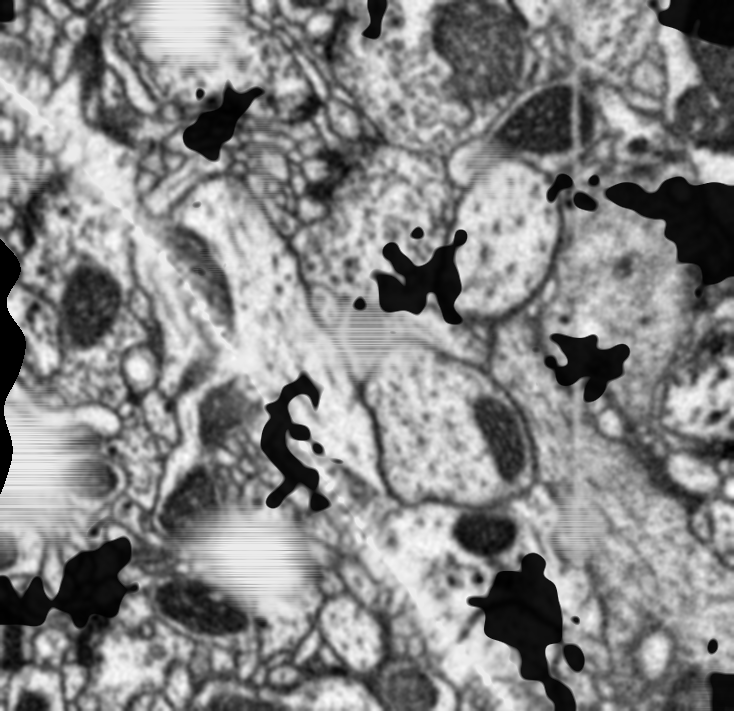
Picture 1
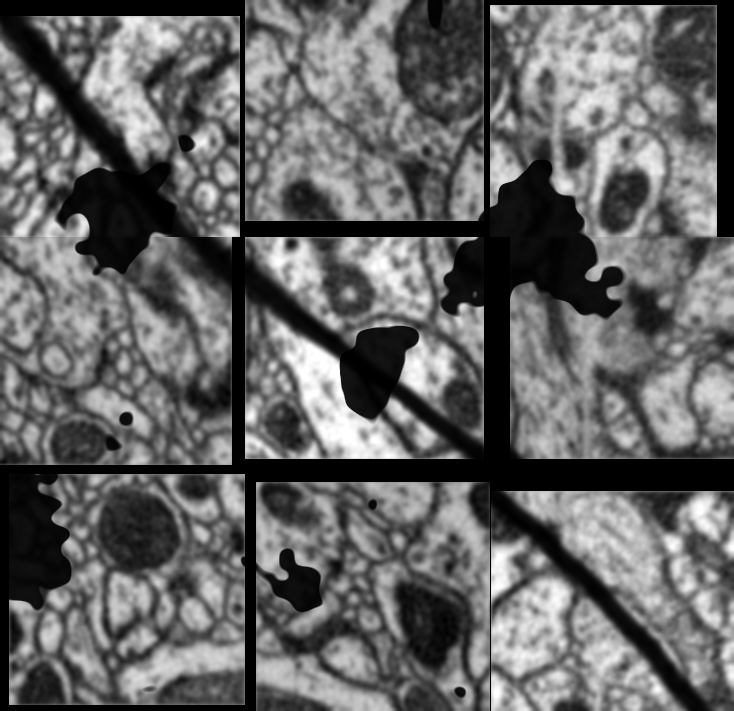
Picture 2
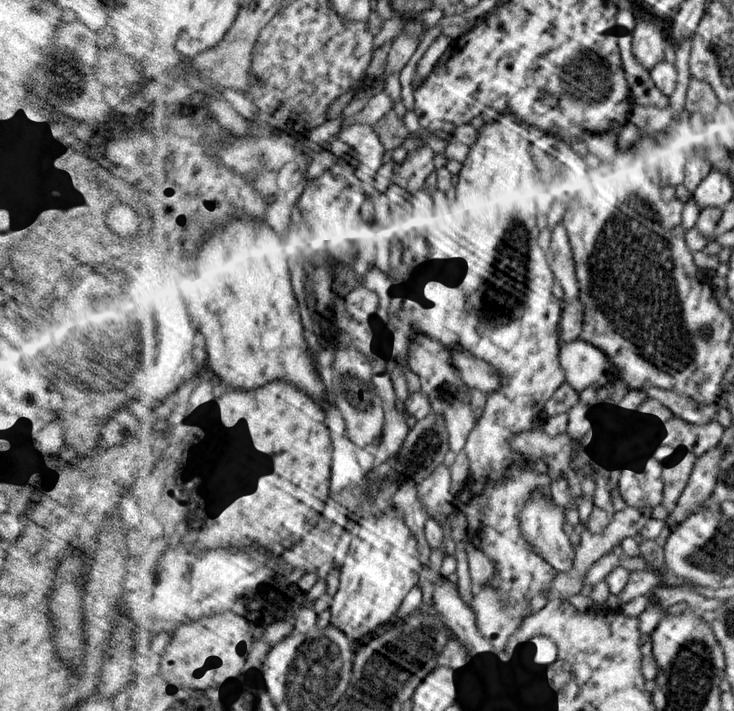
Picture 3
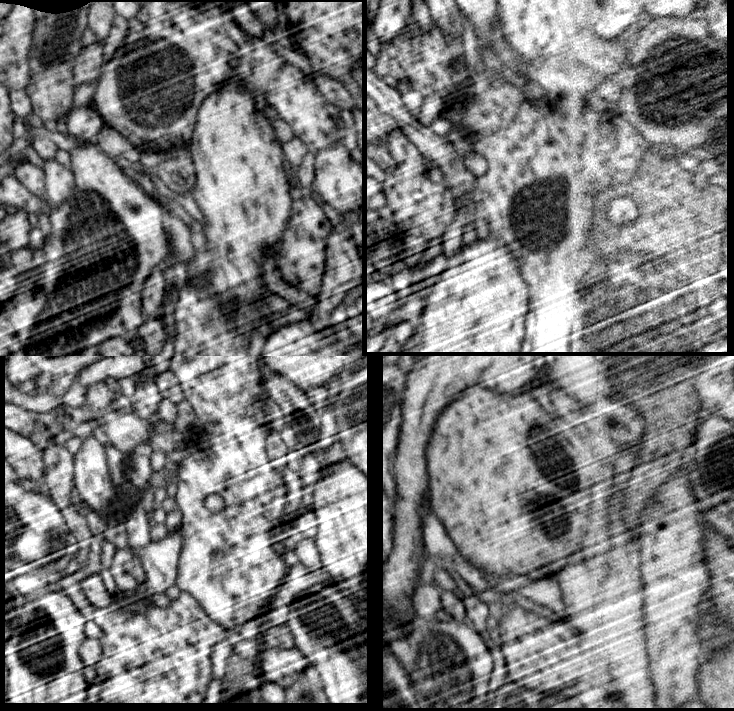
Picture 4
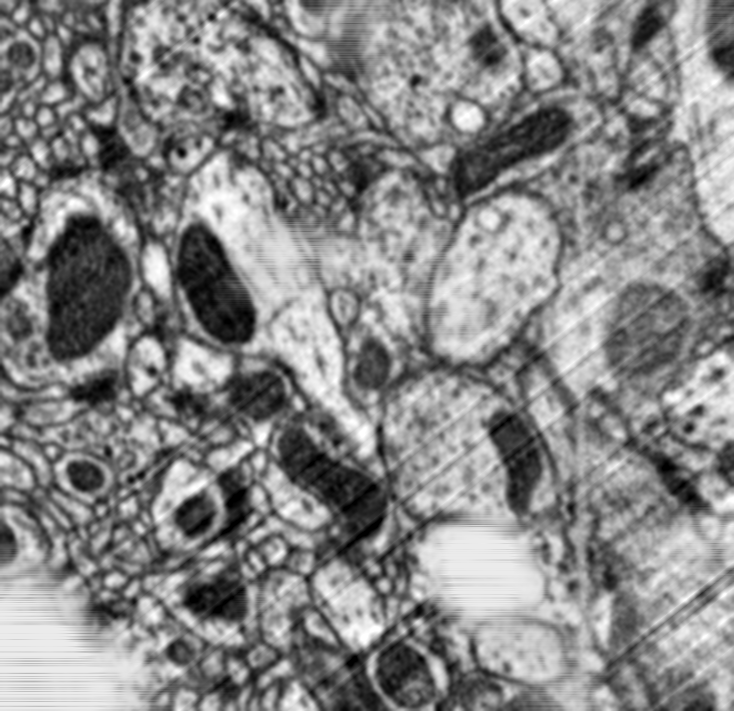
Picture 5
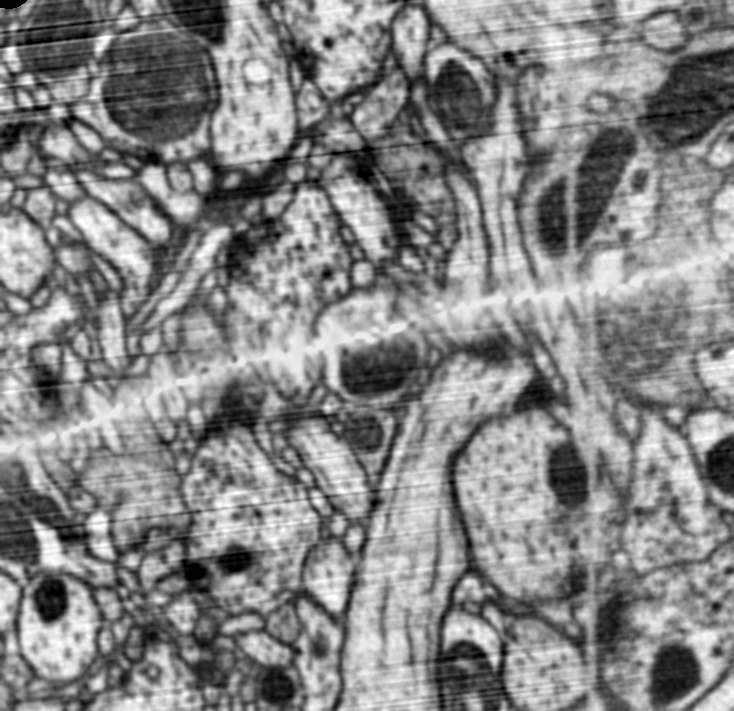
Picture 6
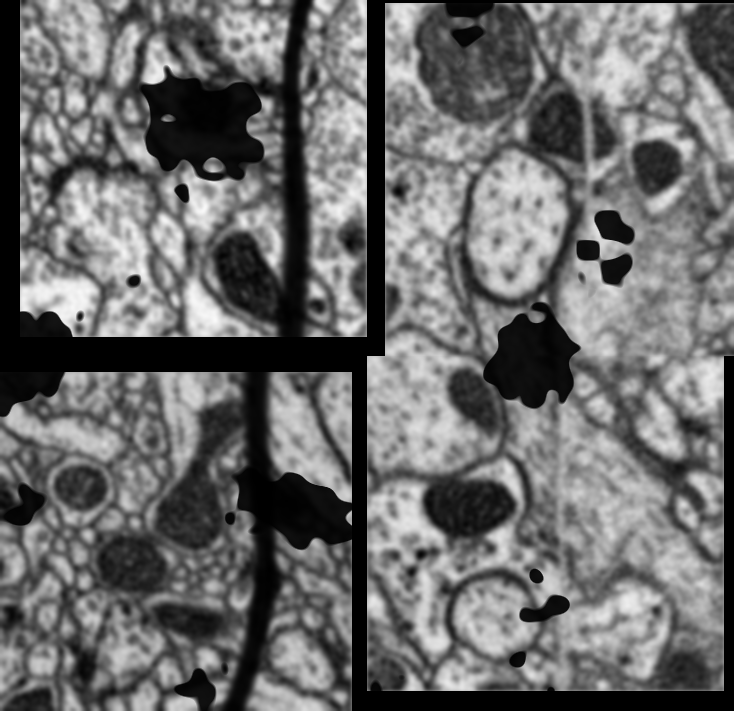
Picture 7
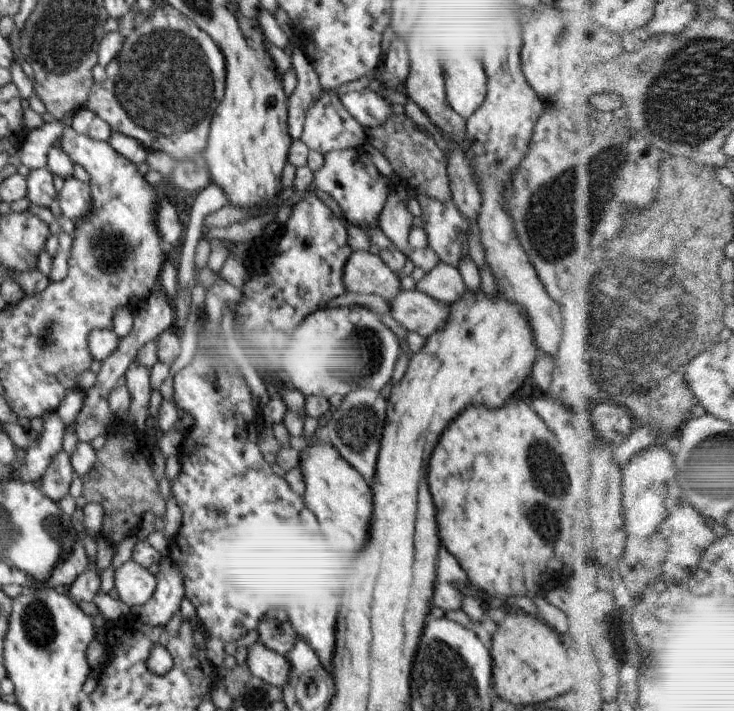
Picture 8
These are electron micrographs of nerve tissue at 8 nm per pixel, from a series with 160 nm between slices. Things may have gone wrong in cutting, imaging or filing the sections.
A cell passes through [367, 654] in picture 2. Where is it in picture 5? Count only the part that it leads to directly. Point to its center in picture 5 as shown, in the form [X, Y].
[345, 596]

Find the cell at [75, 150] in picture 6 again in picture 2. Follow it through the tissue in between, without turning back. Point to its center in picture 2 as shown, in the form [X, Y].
[85, 311]

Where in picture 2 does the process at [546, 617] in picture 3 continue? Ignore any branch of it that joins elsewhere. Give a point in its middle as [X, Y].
[129, 599]

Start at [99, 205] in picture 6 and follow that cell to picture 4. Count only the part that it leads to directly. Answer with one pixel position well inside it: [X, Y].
[60, 182]

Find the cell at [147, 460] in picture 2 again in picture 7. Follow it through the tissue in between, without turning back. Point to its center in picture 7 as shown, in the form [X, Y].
[137, 483]

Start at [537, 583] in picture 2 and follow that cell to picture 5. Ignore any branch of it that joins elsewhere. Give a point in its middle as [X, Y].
[517, 649]

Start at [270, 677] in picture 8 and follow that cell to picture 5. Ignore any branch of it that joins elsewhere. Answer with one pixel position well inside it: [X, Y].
[298, 708]

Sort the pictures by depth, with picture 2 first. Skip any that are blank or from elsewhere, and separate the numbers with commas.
2, 7, 1, 5, 3, 4, 8, 6

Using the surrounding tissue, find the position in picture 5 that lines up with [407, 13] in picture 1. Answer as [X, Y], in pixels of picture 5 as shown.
[412, 19]

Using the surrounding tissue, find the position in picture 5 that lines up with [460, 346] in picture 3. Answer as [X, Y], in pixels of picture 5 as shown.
[266, 344]

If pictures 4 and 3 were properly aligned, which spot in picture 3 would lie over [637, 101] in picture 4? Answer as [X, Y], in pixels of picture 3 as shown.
[95, 103]

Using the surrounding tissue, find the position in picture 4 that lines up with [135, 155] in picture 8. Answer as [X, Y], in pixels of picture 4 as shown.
[130, 157]

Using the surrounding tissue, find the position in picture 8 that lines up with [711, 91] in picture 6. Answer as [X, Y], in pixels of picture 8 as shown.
[721, 88]

